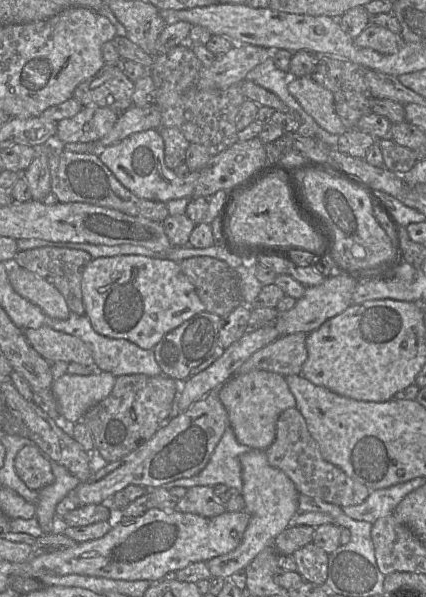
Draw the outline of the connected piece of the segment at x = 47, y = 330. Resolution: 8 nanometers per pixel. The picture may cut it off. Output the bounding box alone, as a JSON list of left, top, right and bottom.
[23,326,94,366]

